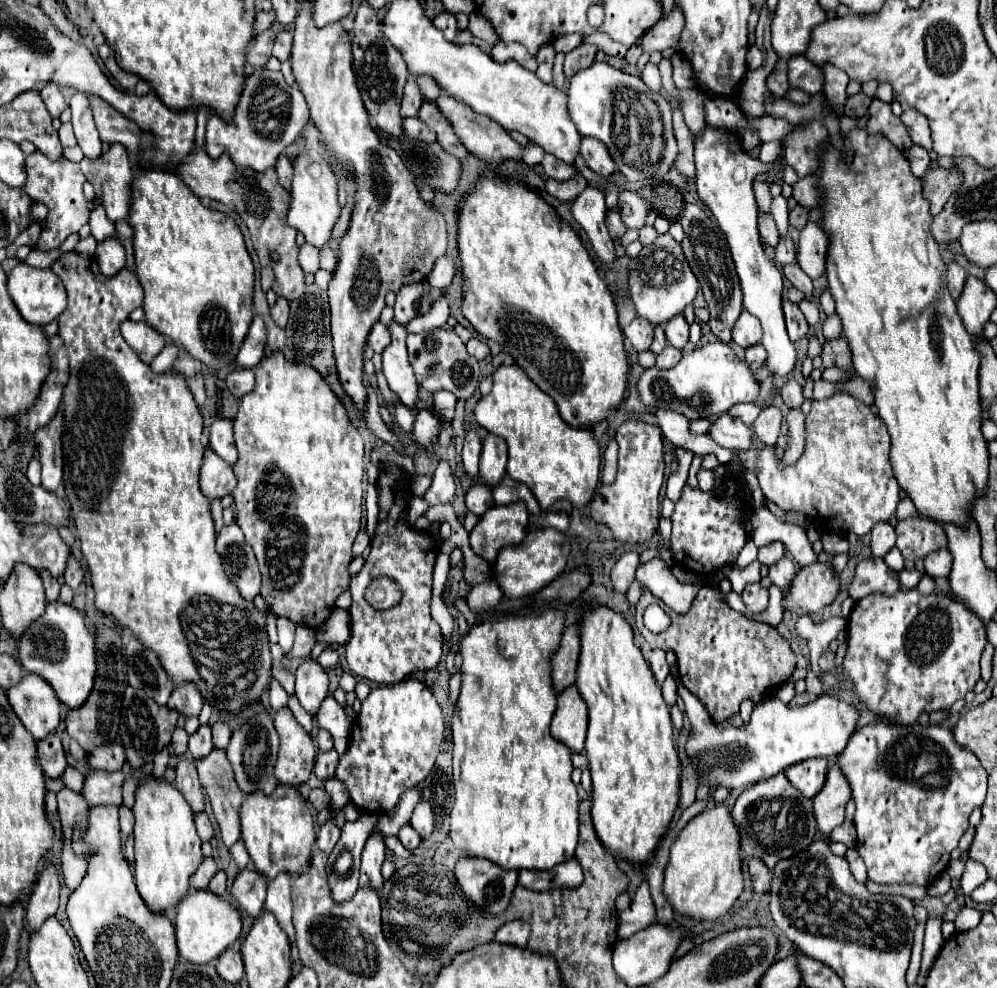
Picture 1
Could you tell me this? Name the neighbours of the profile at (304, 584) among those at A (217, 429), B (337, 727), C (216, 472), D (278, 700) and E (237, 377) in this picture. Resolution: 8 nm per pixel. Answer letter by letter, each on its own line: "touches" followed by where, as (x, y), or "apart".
A: touches (235, 443)
B: apart
C: touches (236, 479)
D: apart
E: touches (254, 384)

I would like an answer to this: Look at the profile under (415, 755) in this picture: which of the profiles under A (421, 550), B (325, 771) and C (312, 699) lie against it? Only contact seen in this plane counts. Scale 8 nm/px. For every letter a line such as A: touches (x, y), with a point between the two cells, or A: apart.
A: touches (391, 683)
B: touches (337, 766)
C: apart

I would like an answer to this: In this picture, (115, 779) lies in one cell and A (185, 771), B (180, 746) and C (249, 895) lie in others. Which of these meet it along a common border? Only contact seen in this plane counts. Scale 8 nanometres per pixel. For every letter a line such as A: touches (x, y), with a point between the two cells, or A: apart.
A: apart
B: apart
C: apart

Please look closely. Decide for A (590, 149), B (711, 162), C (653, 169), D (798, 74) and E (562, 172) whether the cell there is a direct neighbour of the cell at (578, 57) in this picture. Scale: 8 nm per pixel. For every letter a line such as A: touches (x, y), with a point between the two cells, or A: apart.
A: apart
B: apart
C: touches (583, 69)
D: apart
E: apart

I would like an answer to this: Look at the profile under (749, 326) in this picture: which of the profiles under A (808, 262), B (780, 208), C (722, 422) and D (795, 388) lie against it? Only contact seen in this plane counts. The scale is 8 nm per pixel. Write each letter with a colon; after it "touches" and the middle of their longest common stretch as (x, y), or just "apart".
A: apart
B: apart
C: apart
D: apart

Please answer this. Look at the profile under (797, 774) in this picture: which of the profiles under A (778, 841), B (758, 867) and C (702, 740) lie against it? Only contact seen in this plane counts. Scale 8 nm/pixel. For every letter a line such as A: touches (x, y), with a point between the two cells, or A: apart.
A: touches (796, 787)
B: apart
C: touches (807, 759)

